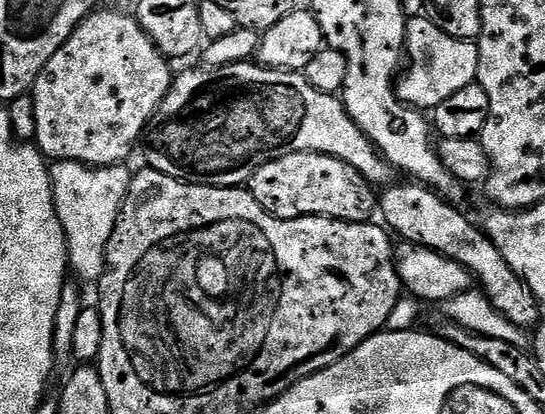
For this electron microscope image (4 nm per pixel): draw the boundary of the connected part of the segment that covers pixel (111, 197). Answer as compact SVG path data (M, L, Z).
M60 160L54 161L49 167L55 212L63 224L63 232L69 245L69 265L72 273L77 273L76 277L82 283L96 283L105 273L105 249L111 240L111 232L121 214L121 205L125 202L133 179L133 174L127 167L125 164L84 166L82 162Z

